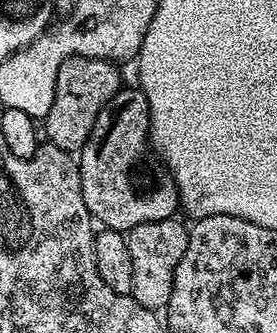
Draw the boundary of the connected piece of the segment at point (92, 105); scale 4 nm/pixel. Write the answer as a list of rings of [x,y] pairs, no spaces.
[[[69,57],[64,59],[64,63],[60,63],[60,67],[52,75],[52,96],[48,115],[44,119],[44,137],[49,144],[71,155],[81,151],[96,123],[96,115],[102,110],[104,103],[108,103],[108,99],[112,99],[112,95],[123,88],[124,81],[118,74],[118,69],[115,62],[91,57]]]

